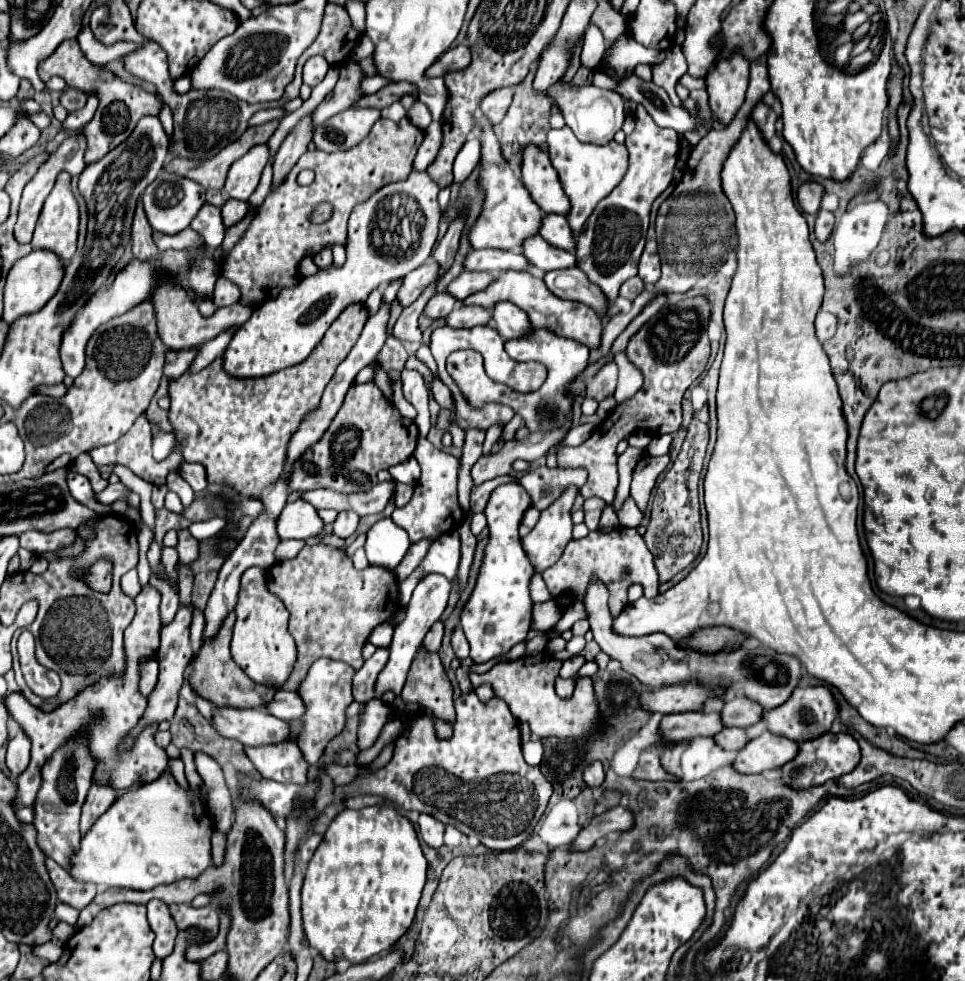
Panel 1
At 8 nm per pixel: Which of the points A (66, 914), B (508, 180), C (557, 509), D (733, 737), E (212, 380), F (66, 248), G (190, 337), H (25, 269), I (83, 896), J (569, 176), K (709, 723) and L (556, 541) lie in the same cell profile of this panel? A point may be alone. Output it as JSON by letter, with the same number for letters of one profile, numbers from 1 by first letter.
{"A":1,"B":2,"C":3,"D":4,"E":5,"F":6,"G":7,"H":8,"I":9,"J":10,"K":11,"L":3}

